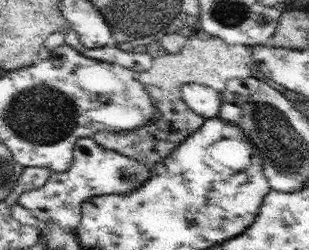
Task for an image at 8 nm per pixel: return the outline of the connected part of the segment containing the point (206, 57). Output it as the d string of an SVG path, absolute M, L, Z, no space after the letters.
M198 32L190 35L183 48L176 54L166 53L153 58L148 72L139 73L140 80L145 84L147 93L154 101L158 114L155 119L139 129L124 131L96 131L91 137L104 148L120 152L142 164L154 168L160 160L163 161L183 140L196 132L205 118L190 110L182 98L181 88L186 83L202 83L218 92L224 90L228 80L252 77L258 63L253 59L251 46L243 44L231 45L218 37L205 36Z

